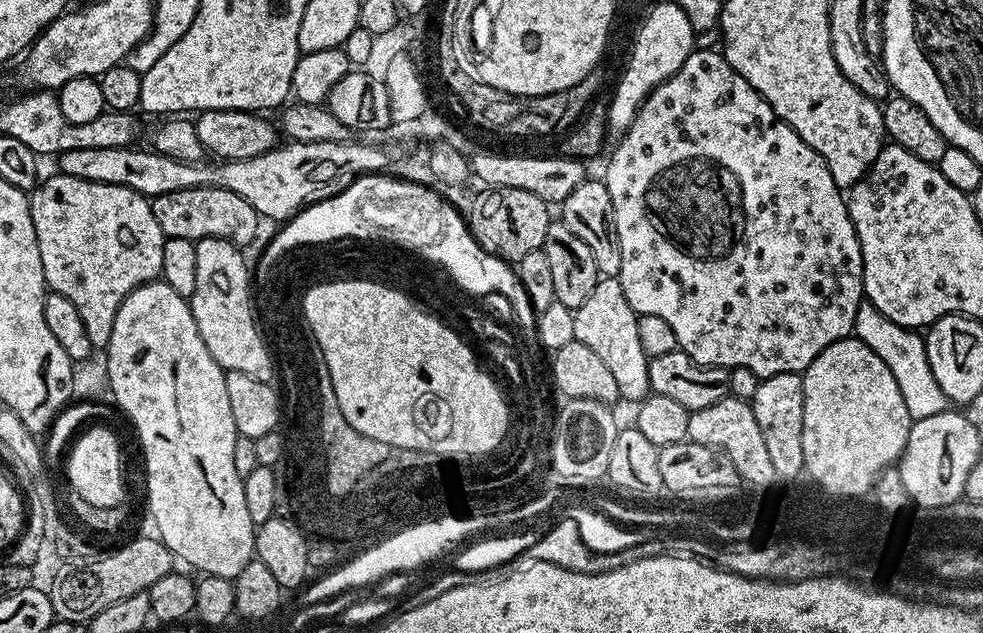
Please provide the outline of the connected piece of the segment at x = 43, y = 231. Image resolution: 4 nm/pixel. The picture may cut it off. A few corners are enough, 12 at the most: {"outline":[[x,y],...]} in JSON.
{"outline":[[53,174],[30,196],[45,285],[93,349],[166,239],[149,197]]}

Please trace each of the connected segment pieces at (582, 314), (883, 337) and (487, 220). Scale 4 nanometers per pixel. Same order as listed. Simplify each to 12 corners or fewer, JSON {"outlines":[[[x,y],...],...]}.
{"outlines":[[[597,279],[575,309],[590,346],[620,400],[649,395],[638,313],[619,279]],[[861,302],[852,327],[894,374],[913,420],[940,387],[924,336]],[[485,187],[466,223],[482,250],[515,262],[544,247],[547,200]]]}

